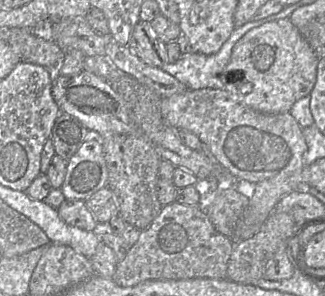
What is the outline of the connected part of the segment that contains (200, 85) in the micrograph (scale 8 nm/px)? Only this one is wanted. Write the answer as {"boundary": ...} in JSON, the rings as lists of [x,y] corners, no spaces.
{"boundary":[[[256,20],[235,28],[216,54],[203,55],[193,52],[182,55],[175,63],[165,64],[161,69],[185,85],[187,90],[223,90],[224,84],[220,75],[231,58],[233,47],[247,32],[259,26],[261,23]]]}

